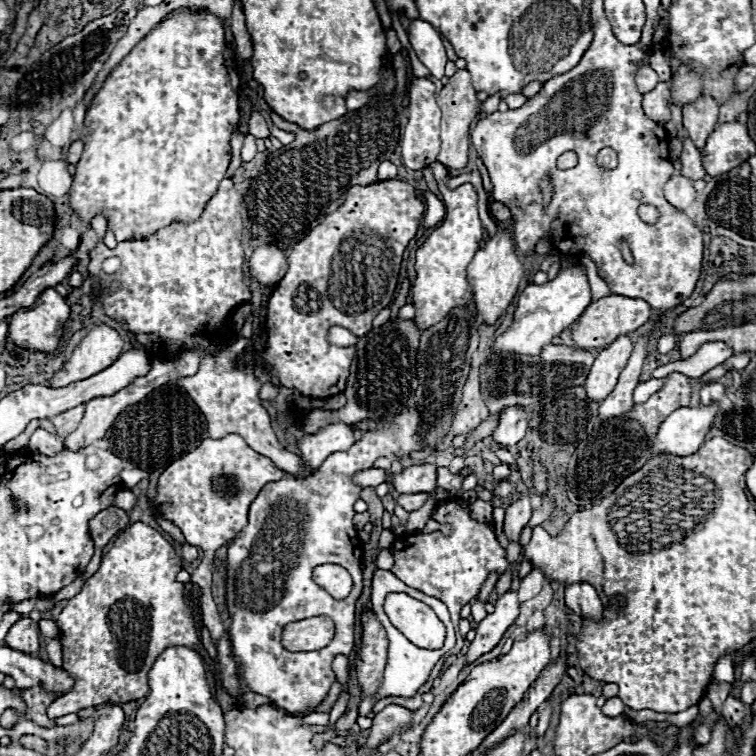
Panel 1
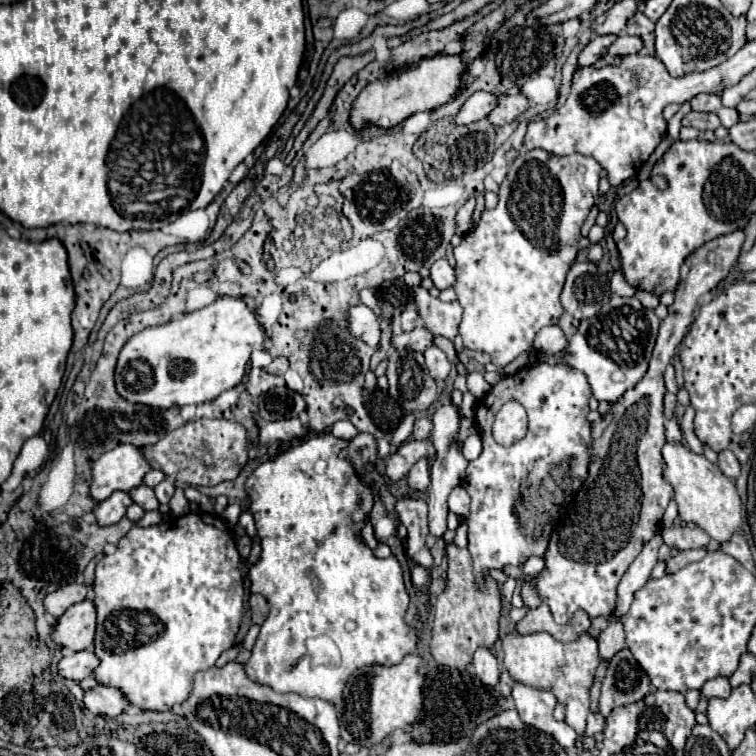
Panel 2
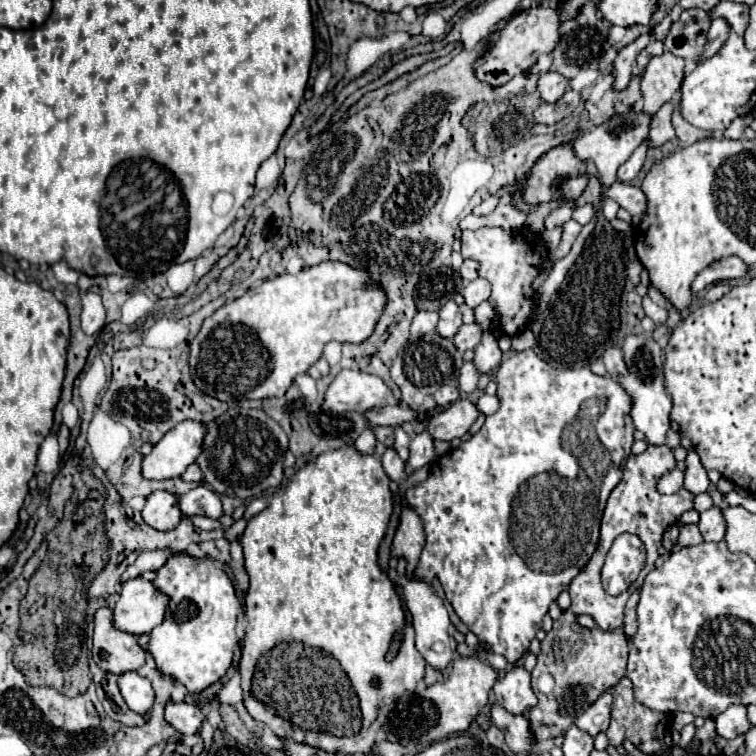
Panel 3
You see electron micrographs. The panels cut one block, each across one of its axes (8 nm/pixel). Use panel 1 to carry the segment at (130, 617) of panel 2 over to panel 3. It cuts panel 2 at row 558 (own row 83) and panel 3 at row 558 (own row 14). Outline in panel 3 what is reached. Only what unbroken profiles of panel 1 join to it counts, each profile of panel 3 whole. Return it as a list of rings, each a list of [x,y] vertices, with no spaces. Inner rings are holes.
[[[178,552],[170,560],[166,560],[162,568],[156,570],[156,578],[152,580],[152,584],[158,588],[158,592],[168,596],[168,608],[166,608],[164,622],[150,632],[148,654],[154,658],[156,670],[160,674],[170,676],[172,680],[178,680],[180,684],[188,688],[190,694],[202,692],[204,688],[208,688],[210,684],[214,684],[226,674],[226,670],[232,664],[234,646],[238,644],[236,618],[238,618],[238,612],[242,610],[242,604],[236,598],[232,580],[216,564],[216,560],[210,560],[210,556],[194,558],[190,554]]]

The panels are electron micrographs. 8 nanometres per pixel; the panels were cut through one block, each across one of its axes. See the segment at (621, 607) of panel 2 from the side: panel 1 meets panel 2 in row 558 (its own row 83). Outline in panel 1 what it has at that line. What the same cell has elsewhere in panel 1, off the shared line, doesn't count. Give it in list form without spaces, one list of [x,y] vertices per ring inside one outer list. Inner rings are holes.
[[[642,62],[642,64],[638,66],[638,72],[636,72],[636,78],[634,78],[634,80],[636,80],[638,92],[646,94],[646,92],[654,90],[654,86],[658,84],[658,74],[650,68],[650,64]]]

